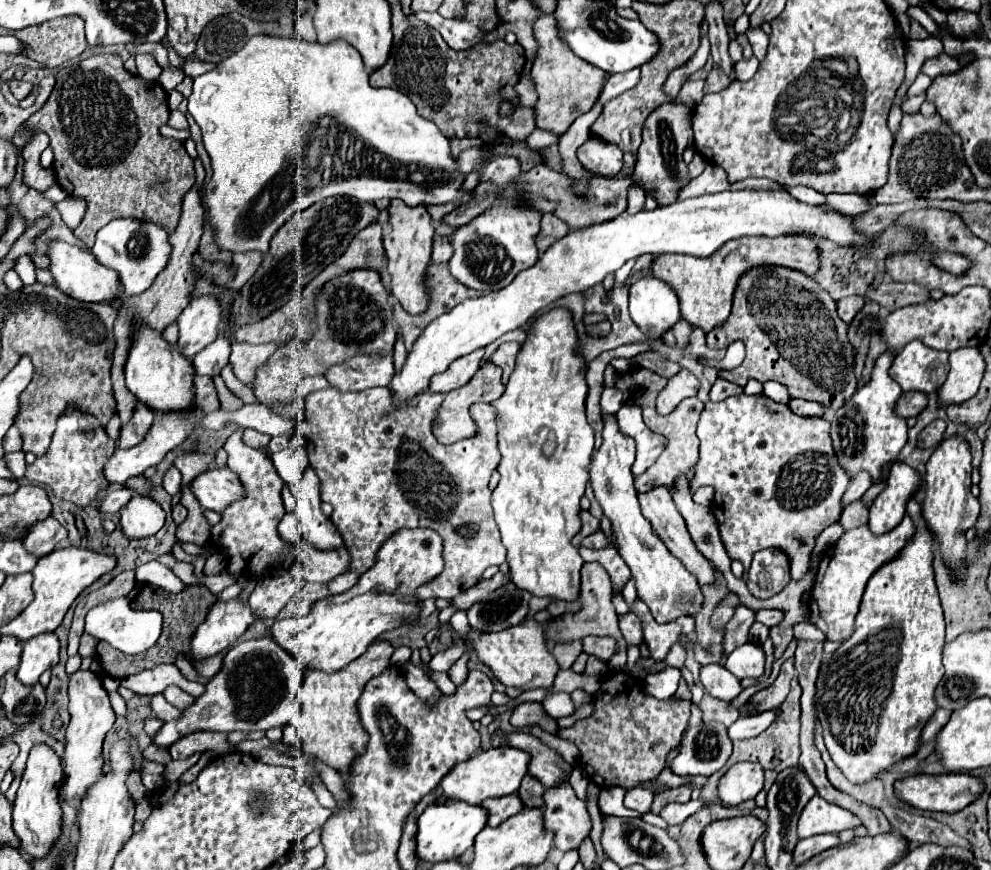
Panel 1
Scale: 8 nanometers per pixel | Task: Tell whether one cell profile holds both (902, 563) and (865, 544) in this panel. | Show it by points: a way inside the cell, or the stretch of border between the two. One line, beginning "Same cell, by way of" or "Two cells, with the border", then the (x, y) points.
Two cells, with the border (853, 628), (870, 577), (884, 563), (894, 559), (904, 548), (907, 540), (915, 533), (912, 519), (905, 516)

